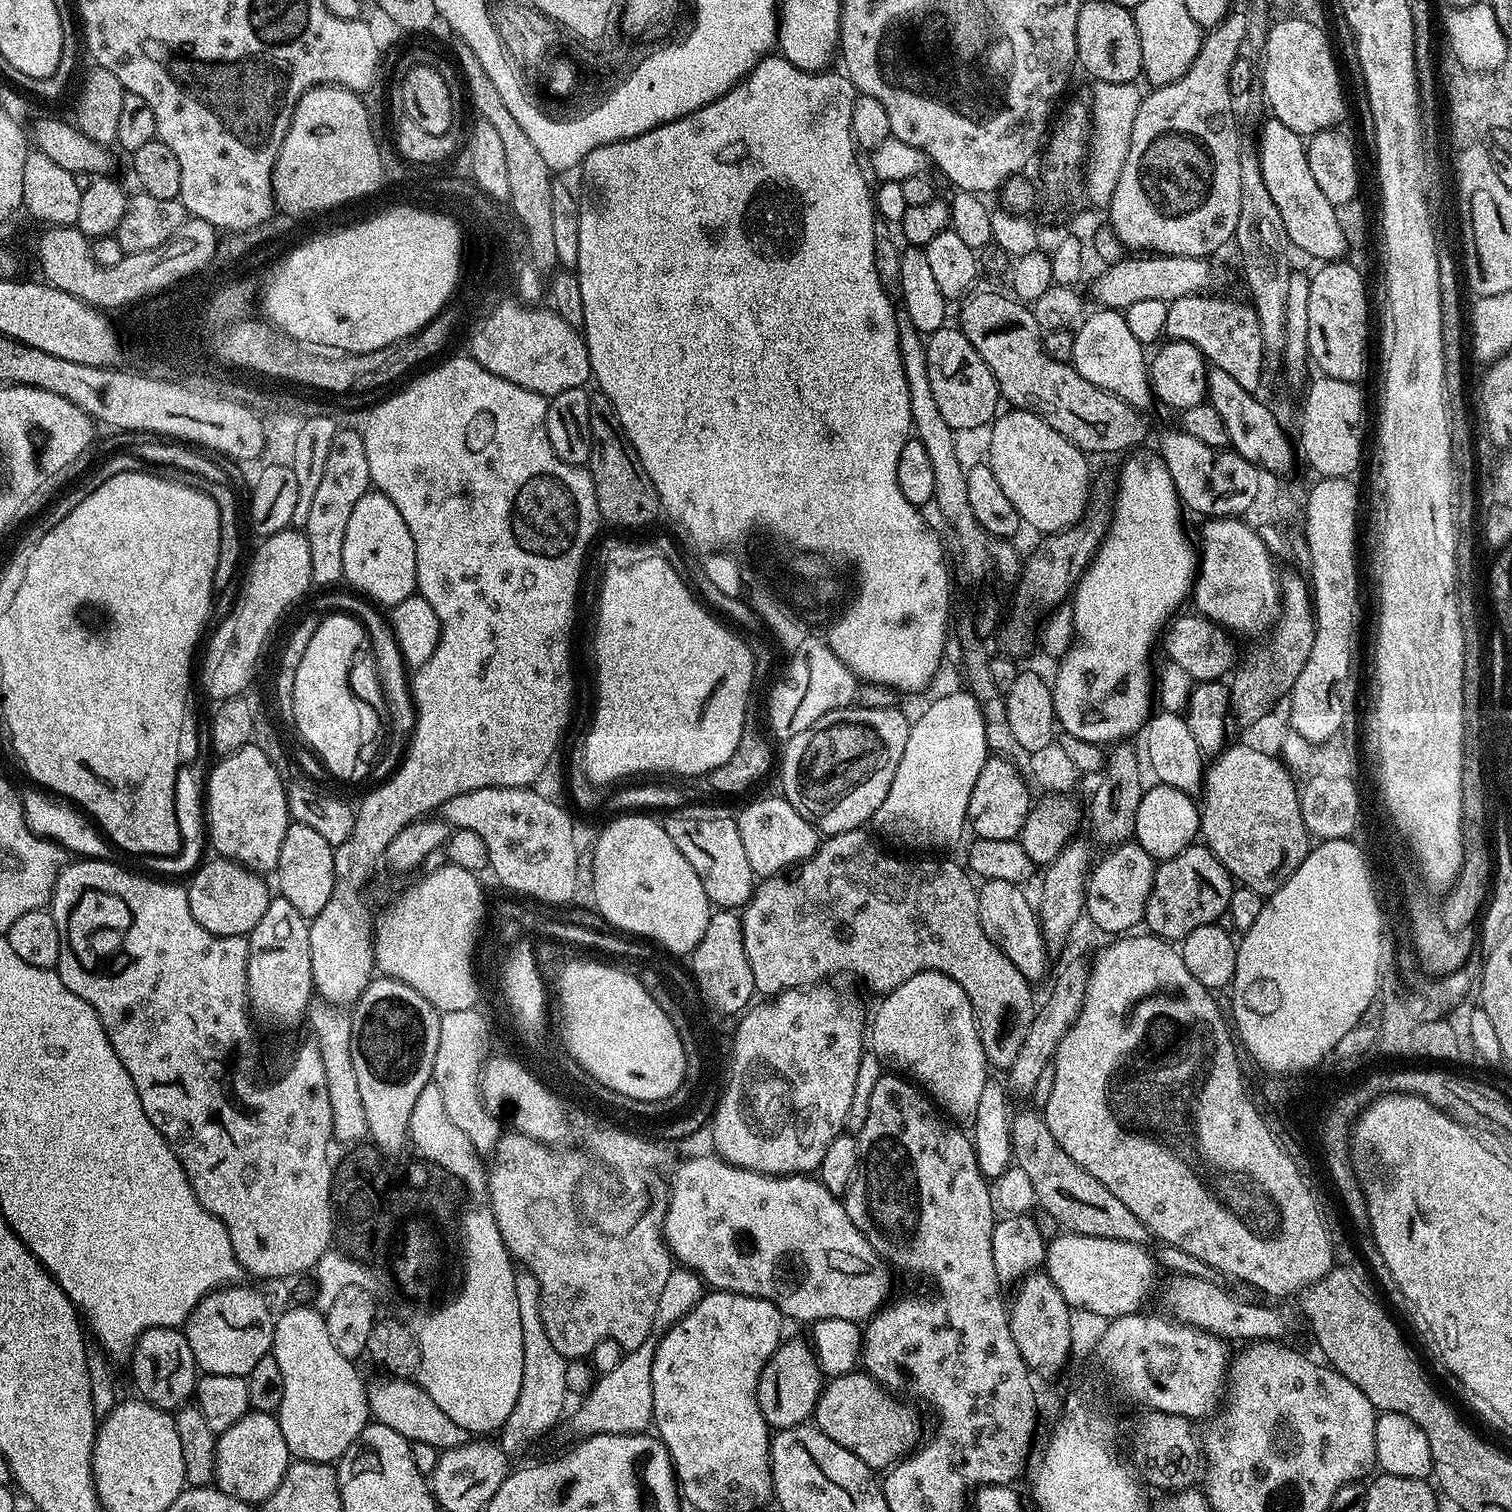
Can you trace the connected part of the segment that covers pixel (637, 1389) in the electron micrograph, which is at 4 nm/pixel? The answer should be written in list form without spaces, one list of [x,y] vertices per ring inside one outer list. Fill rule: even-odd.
[[[683,1266],[673,1267],[670,1278],[666,1278],[666,1286],[662,1286],[662,1294],[658,1294],[658,1306],[654,1310],[654,1322],[652,1323],[652,1332],[642,1342],[642,1346],[629,1349],[618,1367],[613,1369],[612,1373],[600,1376],[589,1389],[589,1392],[581,1399],[582,1404],[575,1412],[572,1418],[572,1428],[578,1434],[577,1437],[587,1438],[589,1436],[600,1435],[602,1433],[626,1433],[628,1435],[637,1435],[647,1431],[651,1425],[653,1412],[653,1364],[654,1355],[657,1354],[657,1348],[660,1345],[660,1338],[665,1336],[674,1325],[686,1314],[700,1299],[706,1294],[706,1285],[696,1273]]]

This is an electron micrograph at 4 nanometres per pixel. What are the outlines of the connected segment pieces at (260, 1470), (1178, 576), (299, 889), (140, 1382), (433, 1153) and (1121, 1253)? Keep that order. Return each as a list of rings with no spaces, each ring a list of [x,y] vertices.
[[[248,1411],[243,1420],[217,1435],[214,1484],[228,1496],[249,1502],[268,1500],[282,1486],[289,1465],[286,1438],[280,1436],[280,1422],[273,1413]]]
[[[1133,451],[1127,457],[1129,460],[1118,468],[1119,492],[1112,525],[1092,557],[1092,563],[1074,585],[1070,596],[1074,643],[1059,657],[1056,677],[1050,680],[1059,727],[1063,731],[1065,728],[1074,739],[1085,740],[1088,744],[1104,744],[1107,740],[1120,742],[1147,725],[1154,708],[1154,682],[1148,678],[1152,647],[1155,644],[1157,647],[1161,629],[1177,615],[1176,607],[1187,596],[1189,599],[1196,579],[1198,552],[1184,533],[1185,513],[1174,478],[1170,478],[1170,470],[1166,470],[1166,462],[1160,455],[1144,451]]]
[[[289,823],[286,838],[282,838],[282,850],[278,850],[278,866],[274,873],[274,888],[279,896],[286,898],[298,914],[311,918],[322,914],[330,894],[334,890],[334,846],[322,838],[310,826]]]
[[[153,1326],[150,1331],[137,1335],[136,1349],[130,1353],[132,1360],[132,1380],[141,1397],[155,1408],[163,1412],[175,1413],[193,1399],[198,1383],[198,1369],[194,1362],[194,1350],[190,1350],[190,1342],[184,1337],[183,1331],[171,1326]]]
[[[429,1082],[422,1086],[422,1094],[414,1101],[414,1111],[410,1114],[410,1126],[408,1127],[408,1138],[411,1147],[416,1147],[416,1152],[421,1161],[437,1164],[442,1170],[449,1172],[455,1180],[459,1180],[465,1189],[488,1187],[488,1172],[485,1161],[470,1146],[470,1138],[454,1126],[454,1121],[450,1119],[442,1103],[442,1093],[438,1086]]]
[[[1065,1231],[1051,1237],[1046,1248],[1046,1271],[1048,1277],[1062,1290],[1062,1298],[1066,1298],[1069,1308],[1084,1312],[1093,1312],[1103,1318],[1129,1316],[1143,1309],[1152,1287],[1156,1284],[1156,1260],[1148,1253],[1143,1244],[1134,1242],[1118,1242],[1114,1238],[1094,1238],[1083,1236],[1077,1232]]]

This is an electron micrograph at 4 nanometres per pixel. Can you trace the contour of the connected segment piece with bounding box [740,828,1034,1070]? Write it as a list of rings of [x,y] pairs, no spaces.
[[[855,828],[854,830],[846,830],[842,834],[834,834],[833,836],[821,839],[819,848],[816,849],[816,853],[813,854],[809,860],[804,861],[804,863],[799,866],[793,867],[791,870],[785,871],[781,875],[769,876],[761,879],[759,883],[753,887],[752,897],[749,898],[748,903],[744,905],[740,921],[742,922],[742,934],[744,935],[744,945],[746,946],[746,958],[750,958],[750,970],[754,974],[754,986],[756,987],[757,993],[759,993],[761,997],[771,998],[778,995],[779,992],[783,992],[790,988],[806,988],[819,985],[821,982],[831,981],[828,980],[831,976],[836,976],[841,972],[844,976],[857,976],[862,983],[869,984],[874,991],[880,992],[879,994],[887,994],[895,990],[898,986],[902,986],[902,982],[906,982],[906,978],[914,978],[914,974],[918,974],[919,972],[941,972],[950,978],[954,978],[954,982],[958,982],[958,986],[962,986],[962,990],[966,990],[966,998],[970,998],[970,1006],[972,1007],[972,1013],[976,1019],[976,1029],[978,1030],[980,1041],[984,1047],[984,1057],[988,1059],[989,1065],[991,1065],[993,1069],[1001,1068],[1001,1070],[1007,1070],[1011,1068],[1014,1060],[1018,1058],[1018,1052],[1022,1050],[1022,1044],[1026,1042],[1026,1030],[1030,1030],[1030,1026],[1032,1025],[1032,1018],[1034,1015],[1034,1003],[1032,1004],[1033,985],[1030,983],[1027,975],[1025,975],[1022,969],[1018,966],[1014,966],[1014,962],[1010,962],[1010,958],[1007,954],[994,942],[990,942],[990,938],[982,926],[980,907],[978,906],[980,893],[977,885],[975,883],[972,885],[972,882],[974,882],[973,877],[969,875],[963,867],[960,869],[952,860],[903,860],[900,856],[891,856],[890,853],[883,852],[883,850],[872,841],[871,835],[873,836],[871,831],[865,830],[864,828]]]

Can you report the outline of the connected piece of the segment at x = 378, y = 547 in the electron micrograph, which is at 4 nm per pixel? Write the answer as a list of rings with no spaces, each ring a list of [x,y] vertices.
[[[369,490],[350,513],[346,542],[342,542],[342,566],[344,580],[377,605],[397,604],[417,591],[414,538],[410,538],[410,530],[406,530],[406,522],[402,522],[394,502],[381,492]]]

